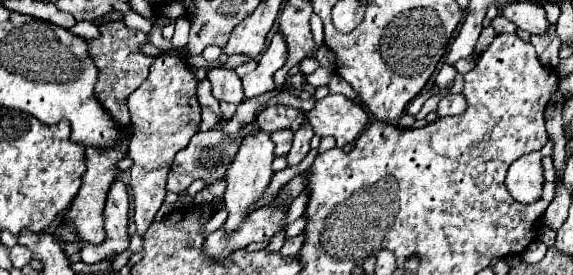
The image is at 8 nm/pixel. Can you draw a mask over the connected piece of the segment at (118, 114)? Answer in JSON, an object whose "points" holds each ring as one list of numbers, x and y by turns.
{"points":[[123,21,103,23,99,27,99,33,107,33,107,35,103,35,103,37,99,35,97,39,87,41,89,57,93,59,95,67,99,69,99,79,95,83,95,97,99,99,103,109,109,113,109,117,119,127,127,127,129,125,127,97,143,83,155,57,147,57,141,53,141,45,147,41,147,35,143,31,137,31,137,29,129,29]]}

